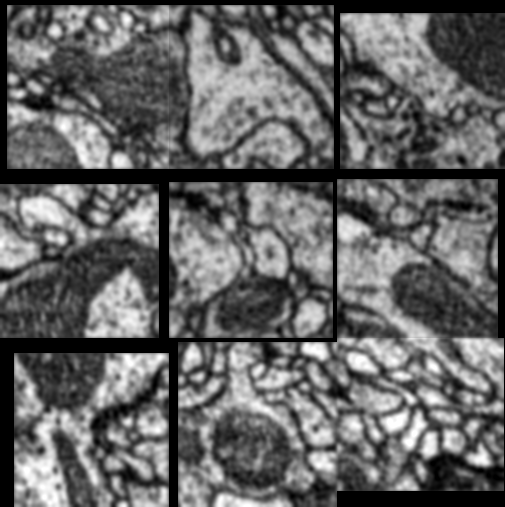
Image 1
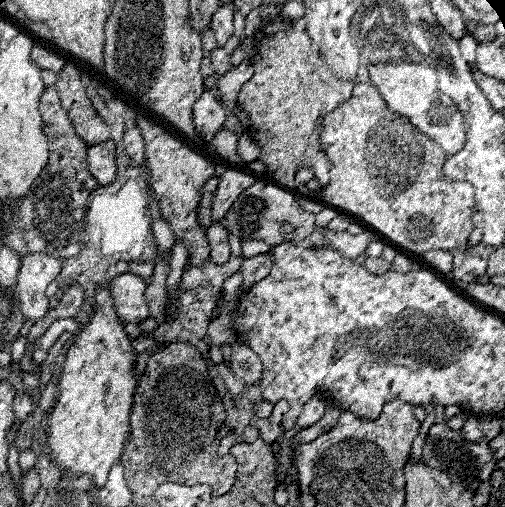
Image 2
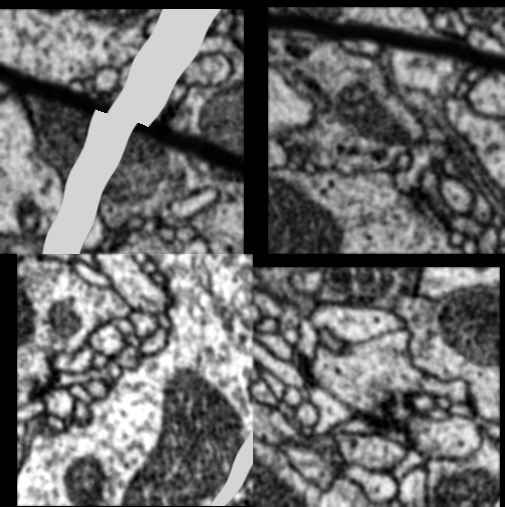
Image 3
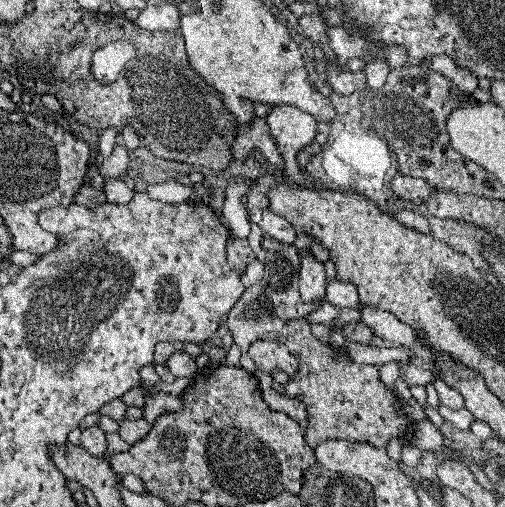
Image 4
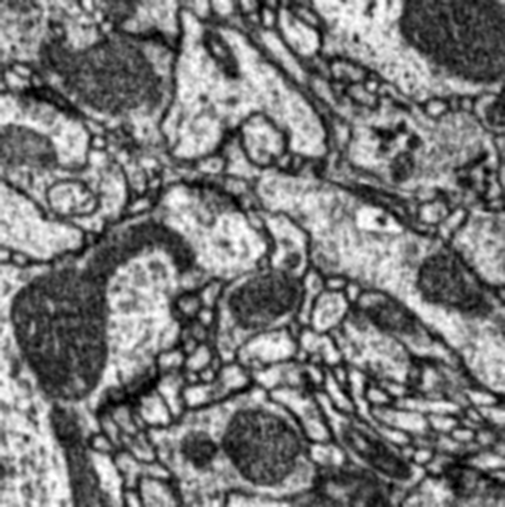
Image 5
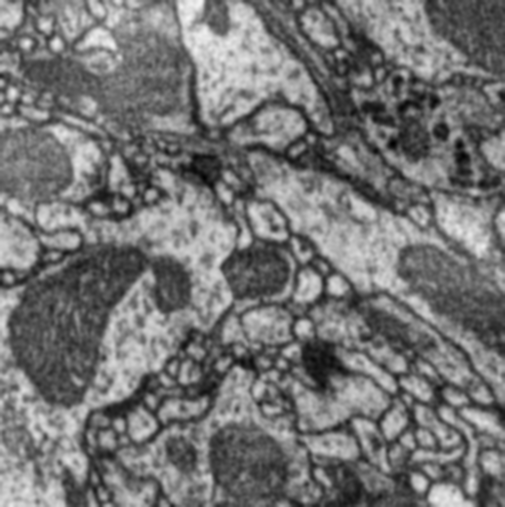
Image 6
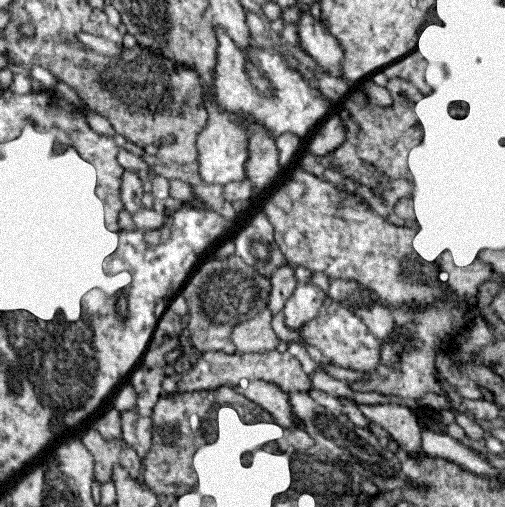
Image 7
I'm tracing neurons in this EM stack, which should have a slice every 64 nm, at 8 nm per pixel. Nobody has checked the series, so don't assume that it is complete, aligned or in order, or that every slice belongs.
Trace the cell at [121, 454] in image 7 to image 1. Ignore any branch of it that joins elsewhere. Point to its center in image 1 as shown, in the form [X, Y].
[116, 481]

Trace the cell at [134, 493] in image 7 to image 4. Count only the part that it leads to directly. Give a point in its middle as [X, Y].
[93, 472]

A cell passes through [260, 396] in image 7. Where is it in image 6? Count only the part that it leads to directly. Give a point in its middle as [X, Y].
[342, 394]

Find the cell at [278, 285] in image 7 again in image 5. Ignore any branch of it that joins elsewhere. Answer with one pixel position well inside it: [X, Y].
[313, 283]

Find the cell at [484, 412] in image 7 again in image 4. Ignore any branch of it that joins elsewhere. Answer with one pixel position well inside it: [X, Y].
[449, 397]

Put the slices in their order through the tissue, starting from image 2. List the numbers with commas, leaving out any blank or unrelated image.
2, 4, 3, 6, 1, 5, 7

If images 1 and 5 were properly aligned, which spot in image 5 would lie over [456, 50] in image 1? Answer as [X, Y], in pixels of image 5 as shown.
[437, 36]

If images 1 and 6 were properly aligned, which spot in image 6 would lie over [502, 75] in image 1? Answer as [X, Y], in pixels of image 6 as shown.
[493, 47]

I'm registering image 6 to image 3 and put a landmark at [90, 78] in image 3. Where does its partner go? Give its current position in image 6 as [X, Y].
[138, 203]

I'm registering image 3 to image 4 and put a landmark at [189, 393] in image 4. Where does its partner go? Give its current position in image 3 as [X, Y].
[52, 376]

